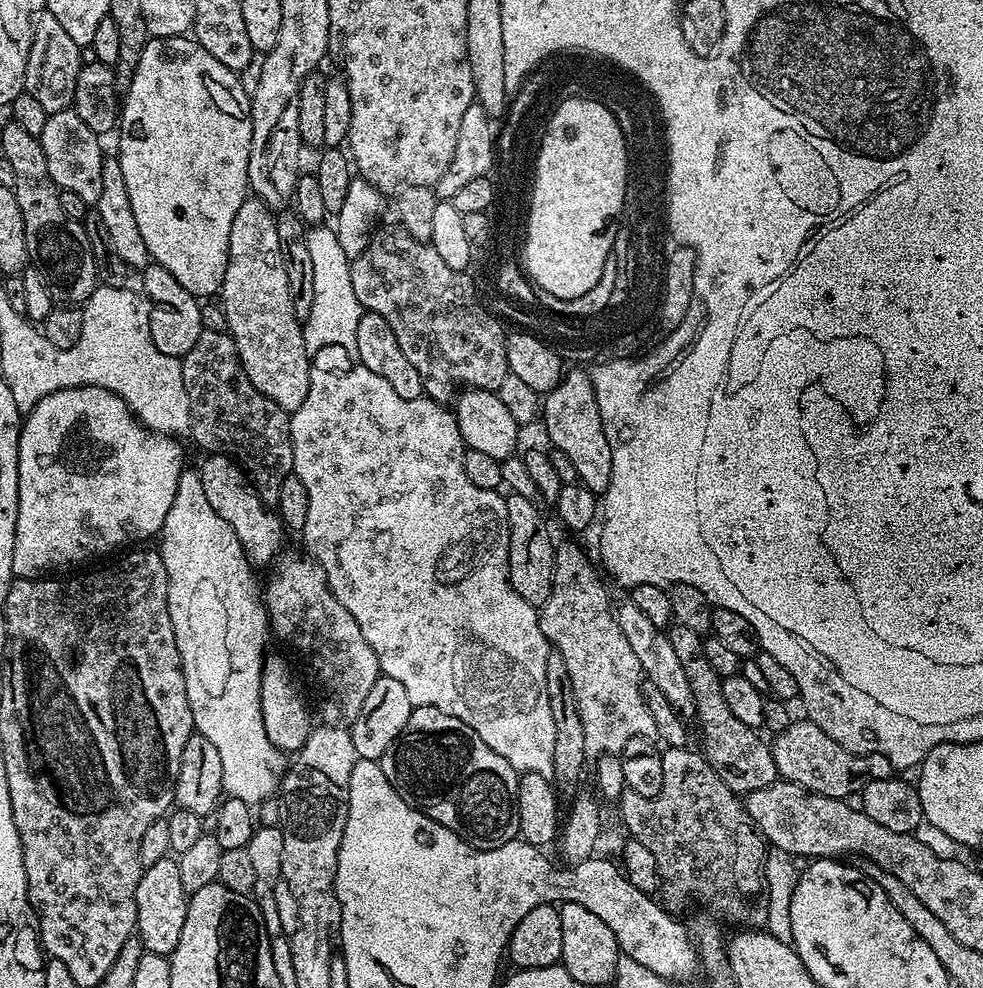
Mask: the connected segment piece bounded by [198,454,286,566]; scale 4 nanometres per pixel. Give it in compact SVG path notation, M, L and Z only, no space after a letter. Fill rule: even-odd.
M208 454L203 458L204 465L199 465L198 471L202 482L202 494L206 502L210 502L218 518L230 522L234 534L238 534L238 542L242 542L244 553L248 555L253 565L271 565L285 547L284 521L269 505L265 504L263 498L257 494L251 480L248 479L248 473L235 460L231 460L229 456L215 454Z

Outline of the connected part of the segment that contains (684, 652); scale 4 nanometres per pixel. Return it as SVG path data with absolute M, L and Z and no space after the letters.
M676 624L668 632L670 642L678 658L686 670L686 678L694 690L694 702L696 703L695 719L700 720L700 732L704 735L702 751L710 762L710 766L730 786L730 790L737 794L747 794L754 790L762 790L762 786L770 786L778 779L778 773L774 766L772 749L760 737L757 729L746 726L746 722L738 722L734 718L730 706L726 706L726 698L722 698L721 676L706 662L704 642L701 633L690 630L686 626Z

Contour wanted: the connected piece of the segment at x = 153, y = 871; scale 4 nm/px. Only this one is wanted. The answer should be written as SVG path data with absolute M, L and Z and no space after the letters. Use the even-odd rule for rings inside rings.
M171 855L162 857L154 862L154 866L141 871L136 891L135 935L140 936L144 951L171 957L178 946L178 938L182 938L182 922L186 922L188 898L189 893L182 886L176 860Z

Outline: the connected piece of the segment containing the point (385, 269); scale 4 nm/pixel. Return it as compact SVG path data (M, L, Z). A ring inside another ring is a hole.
M399 226L384 227L377 227L366 250L351 261L350 282L354 282L361 309L386 318L394 338L398 338L398 346L402 346L402 354L418 370L427 399L448 402L461 390L473 388L496 392L502 386L502 378L509 374L504 324L479 304L477 289L456 270L450 270L431 243L416 240Z

